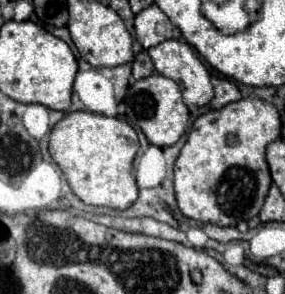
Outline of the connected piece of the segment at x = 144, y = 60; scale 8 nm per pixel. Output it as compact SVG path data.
M141 51L133 61L133 77L143 79L143 77L149 77L153 73L155 73L155 67L153 67L151 57L147 55L147 51Z

